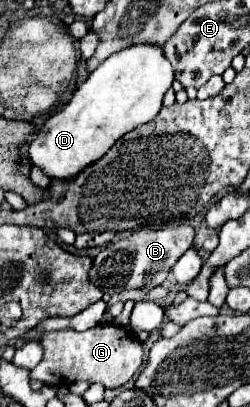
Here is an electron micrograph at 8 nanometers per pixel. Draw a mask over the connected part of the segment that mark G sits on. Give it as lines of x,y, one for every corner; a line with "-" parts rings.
97,324
83,332
69,328
45,332
41,348
43,360
31,370
31,382
43,382
47,386
69,386
77,380
85,380
89,384
101,382
105,388
121,388
135,376
147,358
143,344
117,324

